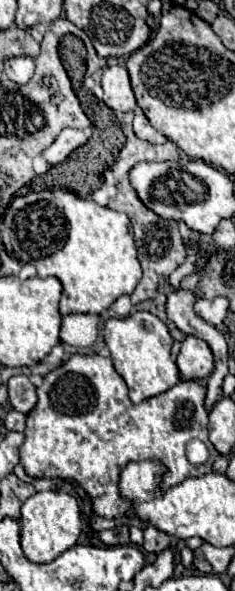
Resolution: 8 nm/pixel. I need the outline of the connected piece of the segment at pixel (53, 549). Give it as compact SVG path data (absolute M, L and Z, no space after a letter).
M36 492L22 504L20 544L30 562L52 562L68 548L76 546L82 532L80 502L68 492Z

